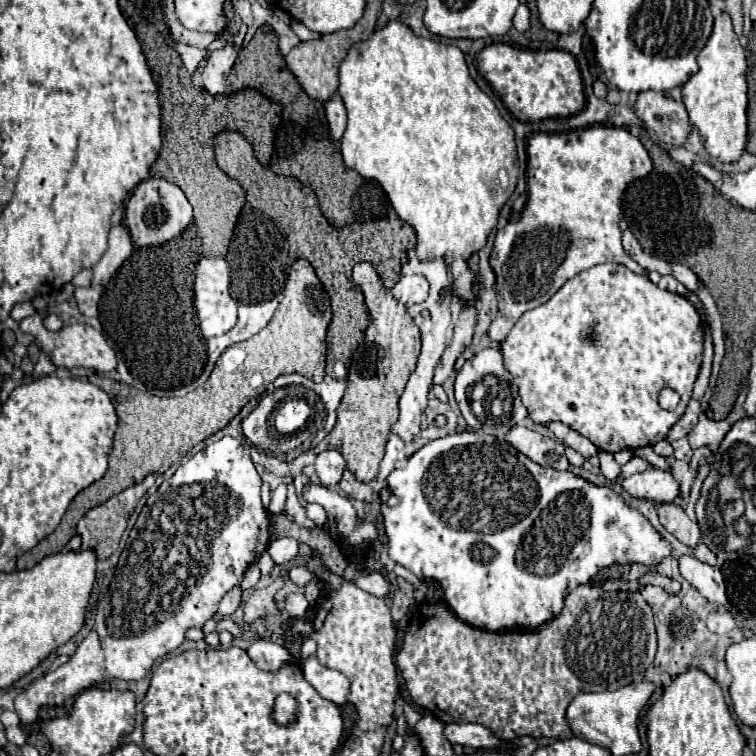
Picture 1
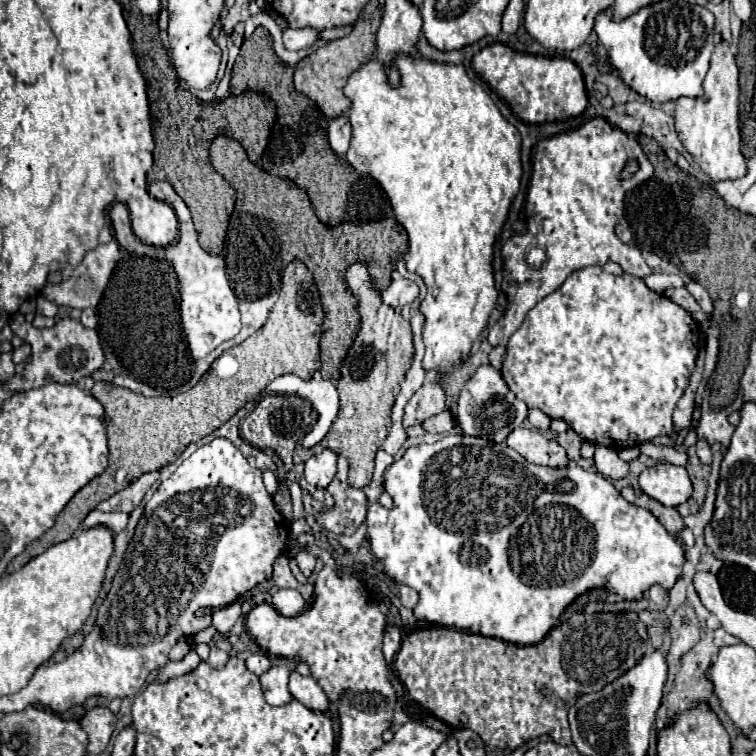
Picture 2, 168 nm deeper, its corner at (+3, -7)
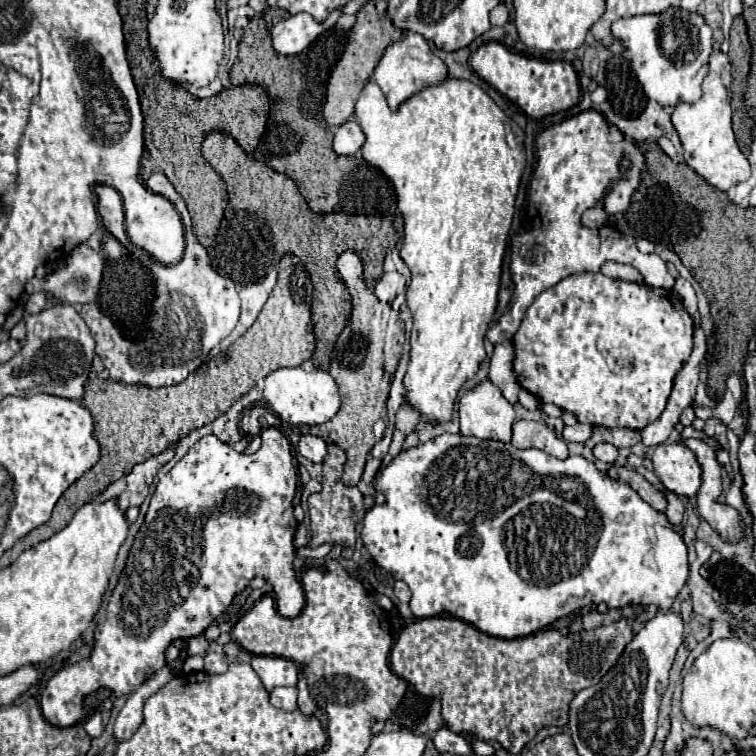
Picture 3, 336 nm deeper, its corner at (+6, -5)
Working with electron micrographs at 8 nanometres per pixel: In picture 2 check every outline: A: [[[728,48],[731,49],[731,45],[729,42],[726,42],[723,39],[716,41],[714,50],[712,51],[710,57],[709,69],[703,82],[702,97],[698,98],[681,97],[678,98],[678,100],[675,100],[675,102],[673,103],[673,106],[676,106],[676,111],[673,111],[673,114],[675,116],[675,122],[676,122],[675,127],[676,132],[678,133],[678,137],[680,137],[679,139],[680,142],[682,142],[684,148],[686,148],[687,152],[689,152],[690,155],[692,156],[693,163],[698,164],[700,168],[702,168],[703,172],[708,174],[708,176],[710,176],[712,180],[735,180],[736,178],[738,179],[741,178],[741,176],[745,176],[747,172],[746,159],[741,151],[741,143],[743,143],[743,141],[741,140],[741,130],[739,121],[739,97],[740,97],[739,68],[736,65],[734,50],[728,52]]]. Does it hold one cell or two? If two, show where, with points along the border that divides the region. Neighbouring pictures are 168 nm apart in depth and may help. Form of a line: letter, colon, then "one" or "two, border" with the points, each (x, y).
A: one

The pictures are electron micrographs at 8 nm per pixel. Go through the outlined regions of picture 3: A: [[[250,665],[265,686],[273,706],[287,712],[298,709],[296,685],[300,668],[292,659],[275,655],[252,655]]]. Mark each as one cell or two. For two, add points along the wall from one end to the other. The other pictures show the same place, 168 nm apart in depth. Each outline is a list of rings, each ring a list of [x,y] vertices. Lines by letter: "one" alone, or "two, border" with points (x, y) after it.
A: two, border (295, 687), (277, 686), (268, 693)

